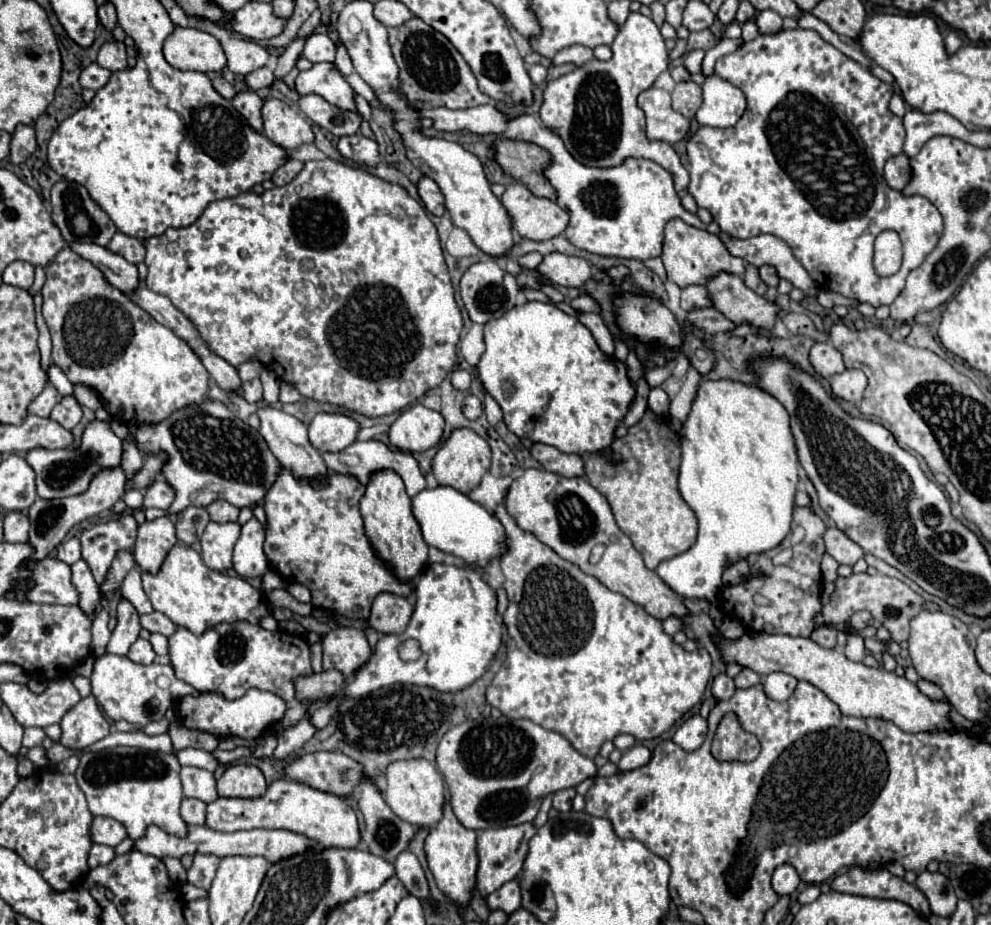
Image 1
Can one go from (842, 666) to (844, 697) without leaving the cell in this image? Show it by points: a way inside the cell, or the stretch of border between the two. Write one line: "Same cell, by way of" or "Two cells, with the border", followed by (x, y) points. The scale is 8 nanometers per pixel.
Same cell, by way of (836, 680)

